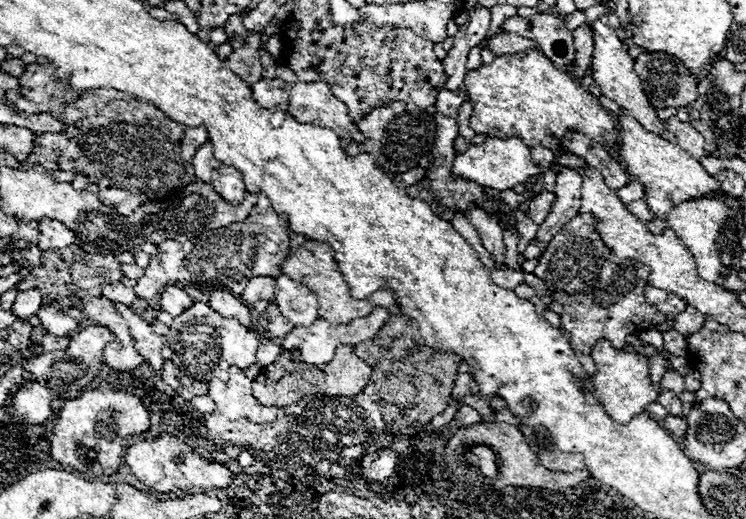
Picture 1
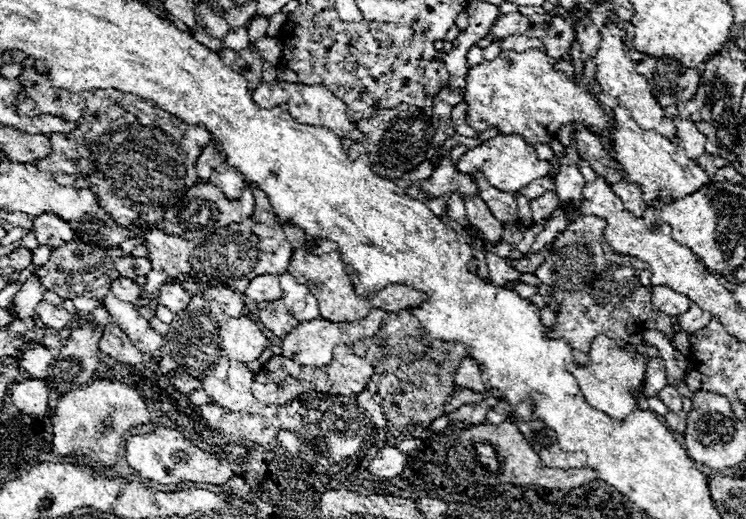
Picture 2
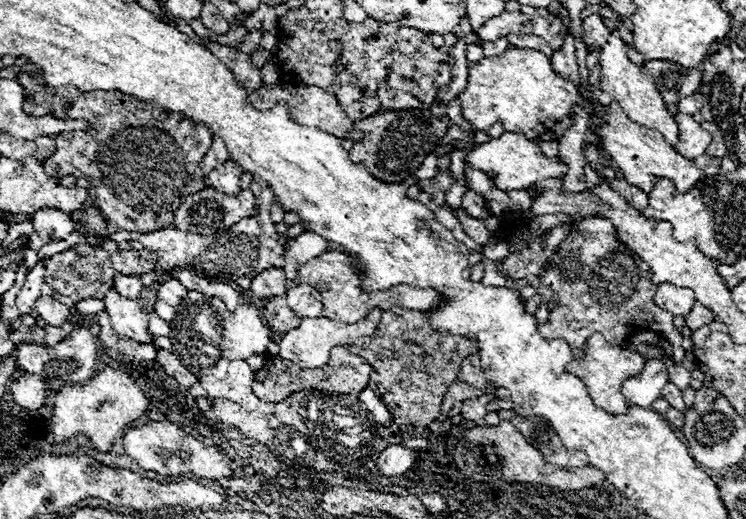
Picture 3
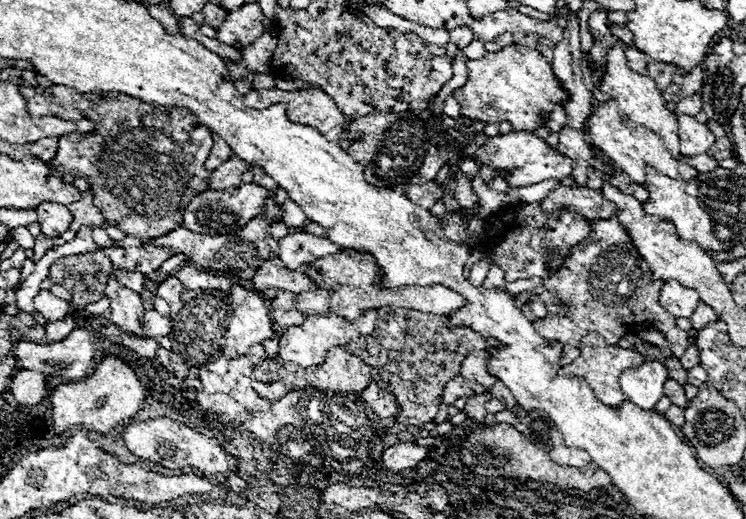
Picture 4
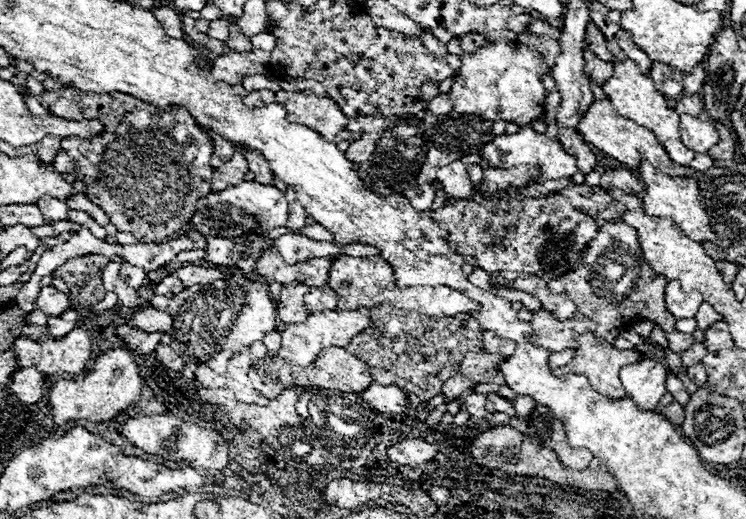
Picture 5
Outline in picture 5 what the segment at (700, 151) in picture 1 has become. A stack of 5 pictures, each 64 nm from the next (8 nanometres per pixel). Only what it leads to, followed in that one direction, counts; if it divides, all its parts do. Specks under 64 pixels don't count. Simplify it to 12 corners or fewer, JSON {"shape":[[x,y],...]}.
{"shape":[[680,114],[682,142],[708,152],[720,136],[714,122]]}

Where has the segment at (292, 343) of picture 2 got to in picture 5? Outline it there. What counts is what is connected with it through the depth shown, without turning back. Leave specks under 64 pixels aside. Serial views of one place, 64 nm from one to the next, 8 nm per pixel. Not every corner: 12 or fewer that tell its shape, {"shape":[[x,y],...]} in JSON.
{"shape":[[368,310],[312,312],[282,330],[276,356],[308,366],[328,346],[346,348]]}

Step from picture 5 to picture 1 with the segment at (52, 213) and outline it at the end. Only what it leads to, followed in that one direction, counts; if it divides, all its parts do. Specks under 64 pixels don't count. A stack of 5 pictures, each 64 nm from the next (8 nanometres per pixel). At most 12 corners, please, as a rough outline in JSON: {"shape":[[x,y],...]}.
{"shape":[[40,220],[38,246],[64,248],[76,240],[72,230],[56,220]]}

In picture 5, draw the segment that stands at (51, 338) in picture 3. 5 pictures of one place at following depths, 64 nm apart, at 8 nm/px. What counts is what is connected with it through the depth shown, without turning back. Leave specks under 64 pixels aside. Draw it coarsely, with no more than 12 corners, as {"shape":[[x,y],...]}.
{"shape":[[68,308],[60,316],[48,316],[48,332],[52,338],[68,334],[78,312]]}

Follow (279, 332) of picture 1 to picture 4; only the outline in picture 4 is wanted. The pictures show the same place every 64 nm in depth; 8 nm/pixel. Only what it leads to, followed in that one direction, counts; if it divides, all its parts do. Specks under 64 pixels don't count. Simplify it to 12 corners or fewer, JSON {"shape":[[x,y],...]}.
{"shape":[[280,290],[272,300],[272,322],[282,330],[300,326],[296,294]]}

